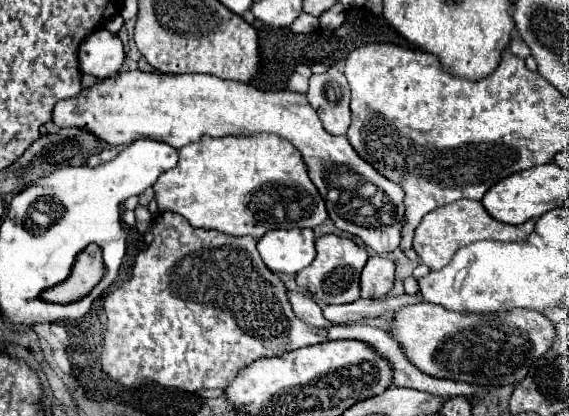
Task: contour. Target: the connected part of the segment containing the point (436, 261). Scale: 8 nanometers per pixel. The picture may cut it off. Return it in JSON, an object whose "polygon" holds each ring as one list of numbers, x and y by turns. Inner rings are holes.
{"polygon":[[458,200,454,204,446,204,442,208,436,208,434,212,428,212,426,218,418,224,414,232,414,250,420,256,422,264,426,264,430,270,440,270,444,268,452,256,456,254,458,248,472,244,476,240,496,240,496,242,522,242,534,232,536,220,528,220,520,226,504,224,492,218,486,208,480,202,474,200]]}

